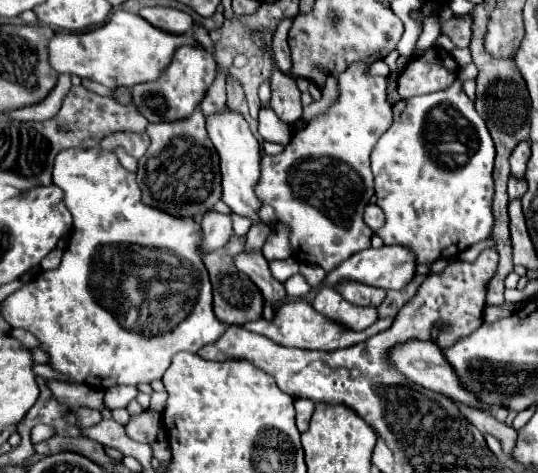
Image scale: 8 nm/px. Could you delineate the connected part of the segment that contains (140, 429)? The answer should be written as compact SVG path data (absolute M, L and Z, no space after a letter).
M144 410L142 414L132 416L132 422L128 422L128 426L126 426L126 434L128 434L128 438L132 438L136 442L154 444L154 442L158 442L160 428L162 428L162 416Z

